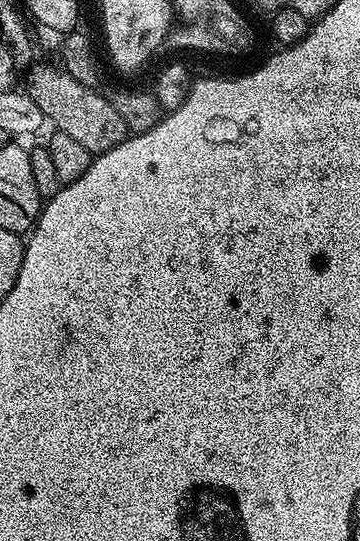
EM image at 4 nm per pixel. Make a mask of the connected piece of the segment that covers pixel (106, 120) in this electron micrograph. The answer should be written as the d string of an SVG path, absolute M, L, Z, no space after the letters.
M55 64L35 65L27 70L29 73L26 92L32 96L34 103L38 103L45 118L51 124L52 121L56 124L55 128L59 132L70 135L70 139L82 143L82 147L86 147L86 151L93 155L118 147L118 143L122 143L124 138L129 136L130 130L122 115L118 115L116 108L108 102L107 96L101 90L82 84Z

